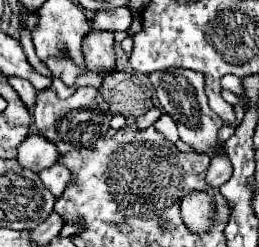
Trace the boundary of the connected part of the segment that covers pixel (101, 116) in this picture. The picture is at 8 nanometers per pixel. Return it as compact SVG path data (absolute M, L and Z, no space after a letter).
M79 87L69 99L59 99L53 89L41 91L37 95L37 105L33 113L39 133L57 147L59 155L97 143L97 139L109 129L111 121L109 105L103 101L95 87Z

